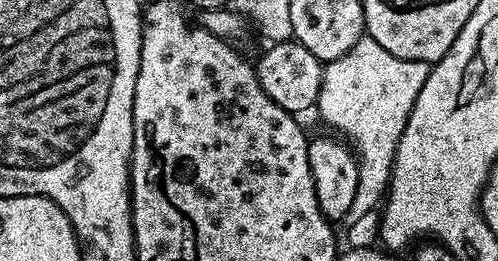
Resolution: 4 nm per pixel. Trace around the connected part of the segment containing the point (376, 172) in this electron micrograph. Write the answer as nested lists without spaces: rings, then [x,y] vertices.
[[[363,36],[355,48],[343,56],[324,63],[316,113],[321,113],[322,120],[334,126],[338,135],[346,134],[341,136],[348,139],[359,159],[359,189],[351,208],[347,208],[344,225],[353,226],[363,221],[373,209],[376,211],[382,205],[382,191],[389,185],[399,136],[403,136],[411,108],[423,84],[427,84],[430,69],[428,62],[399,60],[391,56],[387,48],[375,44],[368,36]]]

